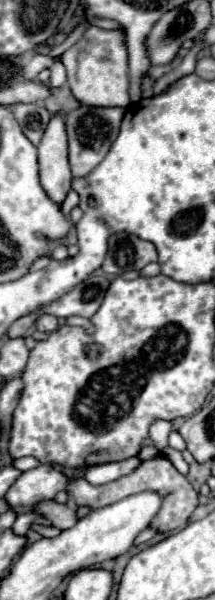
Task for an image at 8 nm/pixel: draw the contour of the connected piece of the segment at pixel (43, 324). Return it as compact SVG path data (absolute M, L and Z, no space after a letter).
M40 315L36 319L36 329L38 331L46 331L46 333L56 331L58 329L58 319L54 315Z

